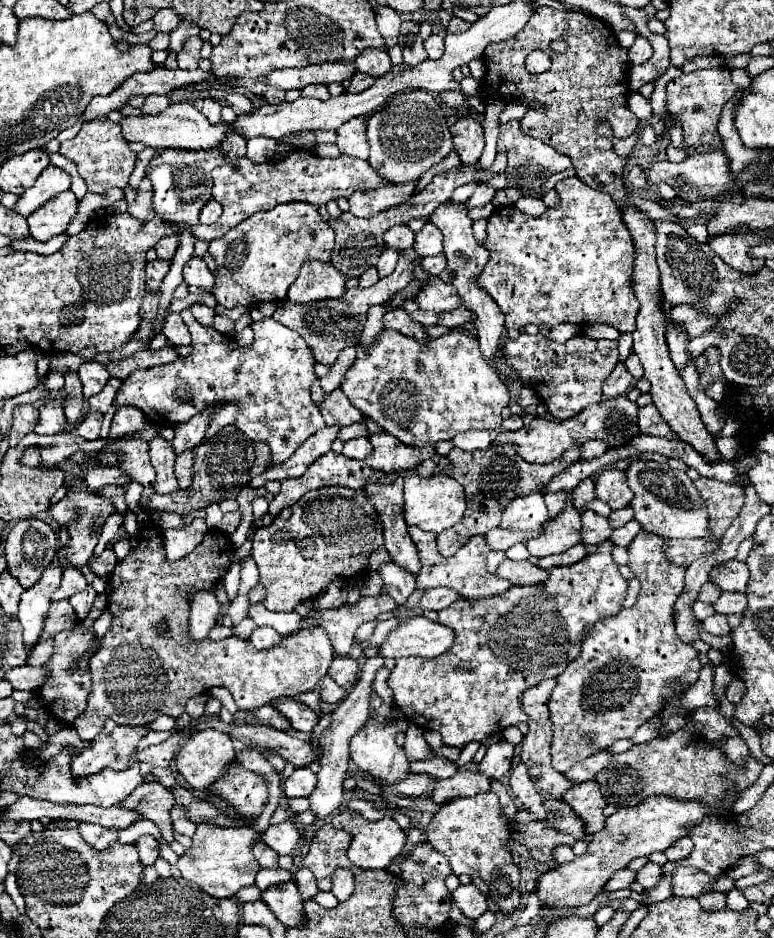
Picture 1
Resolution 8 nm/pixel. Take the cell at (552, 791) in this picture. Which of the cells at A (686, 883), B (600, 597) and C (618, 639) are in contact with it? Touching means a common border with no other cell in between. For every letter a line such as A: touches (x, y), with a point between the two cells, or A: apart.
A: apart
B: touches (526, 689)
C: touches (551, 730)

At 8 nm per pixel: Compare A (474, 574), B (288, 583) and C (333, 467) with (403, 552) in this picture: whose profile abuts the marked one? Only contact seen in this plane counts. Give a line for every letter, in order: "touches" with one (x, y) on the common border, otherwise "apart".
A: touches (417, 550)
B: touches (378, 515)
C: touches (373, 482)

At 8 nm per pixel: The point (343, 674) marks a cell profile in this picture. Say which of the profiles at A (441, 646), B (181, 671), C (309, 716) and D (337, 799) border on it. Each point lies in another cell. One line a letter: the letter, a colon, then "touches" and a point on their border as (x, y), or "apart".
A: apart
B: touches (329, 665)
C: apart
D: touches (358, 677)

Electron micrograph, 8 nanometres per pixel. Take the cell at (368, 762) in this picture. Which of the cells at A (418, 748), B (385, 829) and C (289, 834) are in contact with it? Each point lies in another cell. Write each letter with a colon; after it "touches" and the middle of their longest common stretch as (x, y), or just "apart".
A: touches (405, 753)
B: apart
C: apart

